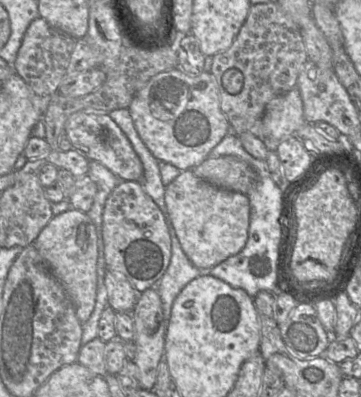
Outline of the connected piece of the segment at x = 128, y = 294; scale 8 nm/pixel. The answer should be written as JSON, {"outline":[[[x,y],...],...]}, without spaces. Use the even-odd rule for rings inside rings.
{"outline":[[[110,269],[105,272],[104,285],[107,290],[108,306],[115,312],[132,314],[142,292],[137,292],[121,273]]]}

